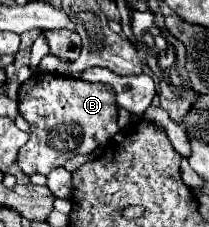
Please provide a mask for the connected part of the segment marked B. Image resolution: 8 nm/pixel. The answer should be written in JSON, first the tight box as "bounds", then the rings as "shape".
{"bounds":[16,71,118,175],"shape":[[[36,71],[26,83],[20,85],[18,103],[20,115],[32,129],[28,143],[20,149],[16,159],[26,175],[48,175],[52,169],[62,167],[70,157],[88,155],[118,133],[116,99],[112,87],[104,83],[86,83],[60,73]]]}

